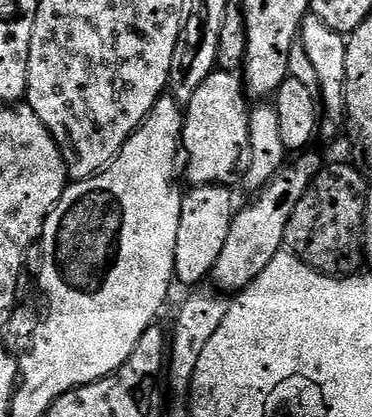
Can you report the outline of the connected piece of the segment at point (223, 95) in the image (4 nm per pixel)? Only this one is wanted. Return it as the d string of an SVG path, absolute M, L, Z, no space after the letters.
M215 69L210 72L203 83L195 89L192 97L188 100L184 107L184 122L182 124L182 150L184 152L184 179L191 188L203 187L204 185L212 185L213 183L220 183L223 185L235 185L234 183L241 184L246 178L248 169L250 168L250 142L248 141L248 121L250 120L251 104L248 100L248 92L244 86L244 79L241 74L233 71L223 71Z

